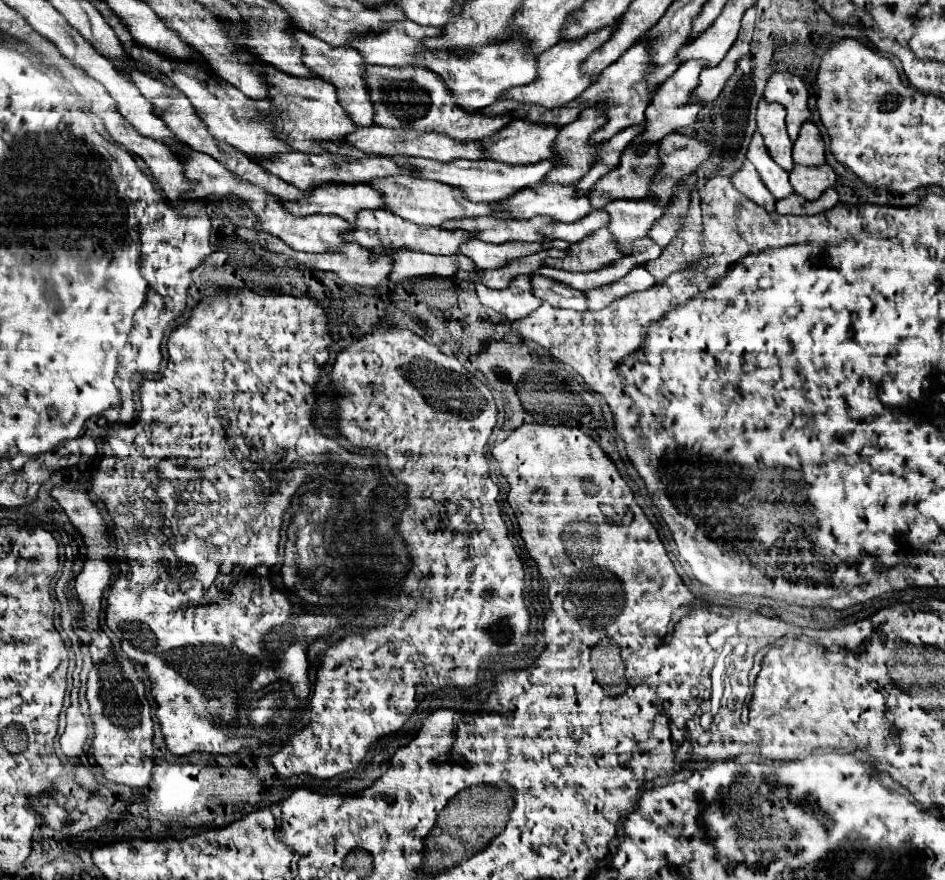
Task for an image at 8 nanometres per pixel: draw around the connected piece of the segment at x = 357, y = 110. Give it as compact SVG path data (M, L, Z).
M299 31L299 35L295 35L295 39L299 39L299 47L303 47L303 63L307 63L307 67L311 67L311 71L315 71L315 75L319 75L319 79L331 83L337 91L339 91L339 103L341 107L345 107L347 115L351 115L351 121L357 127L371 127L373 123L373 105L369 101L365 83L363 83L363 57L351 49L351 47L327 47L327 43L319 43L319 39L311 39L311 35Z

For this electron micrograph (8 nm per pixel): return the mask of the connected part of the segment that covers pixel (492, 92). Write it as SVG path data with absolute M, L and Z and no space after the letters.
M513 37L491 47L473 47L471 59L459 59L459 55L431 51L431 55L423 55L423 63L419 63L419 67L427 67L427 71L435 71L435 75L445 79L447 89L451 95L455 95L455 103L459 103L459 107L477 111L497 101L505 89L531 83L537 77L537 55L527 51L527 43L523 39Z

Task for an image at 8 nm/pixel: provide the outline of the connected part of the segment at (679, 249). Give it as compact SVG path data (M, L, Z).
M693 191L689 213L683 219L683 227L679 229L675 239L671 239L671 243L663 249L663 255L659 255L659 259L653 259L651 263L645 263L643 267L653 275L657 283L665 281L675 271L693 267L703 253L701 237L703 237L703 223L701 223L699 195L697 191Z

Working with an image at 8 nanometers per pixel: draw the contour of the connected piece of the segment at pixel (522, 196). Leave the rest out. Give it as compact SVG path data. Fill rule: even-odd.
M537 183L535 187L525 187L523 191L519 191L519 195L513 195L511 199L503 199L499 203L503 203L503 207L511 207L517 219L545 215L553 221L563 223L573 223L593 211L587 195L575 195L575 185L553 183Z

